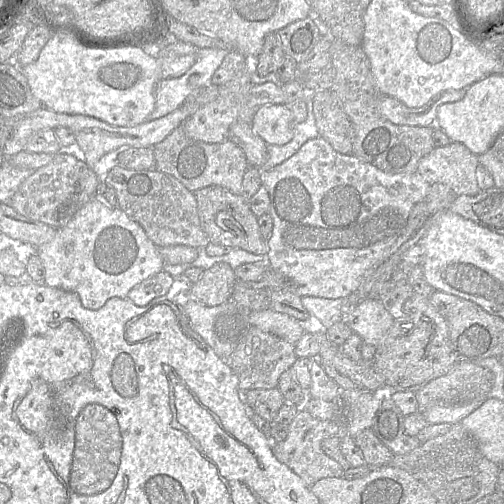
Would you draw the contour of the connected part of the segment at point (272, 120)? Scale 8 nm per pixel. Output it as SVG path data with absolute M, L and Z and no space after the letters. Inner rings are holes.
M285 104L264 105L257 108L252 119L253 132L269 145L285 145L294 137L296 122Z

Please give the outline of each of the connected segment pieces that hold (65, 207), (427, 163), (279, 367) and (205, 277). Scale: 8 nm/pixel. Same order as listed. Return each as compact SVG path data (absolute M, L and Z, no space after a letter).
M57 153L45 166L35 170L12 197L9 206L19 214L59 229L93 197L100 183L93 169L72 154Z
M451 142L443 147L435 147L422 157L417 172L430 185L444 184L457 196L476 195L481 191L476 178L478 165L478 155L462 143Z
M250 326L228 359L228 364L237 377L238 388L243 392L252 389L276 388L281 374L288 370L296 359L294 345L258 327Z
M219 262L203 271L200 279L191 286L193 298L206 306L218 306L231 299L236 282L234 269Z

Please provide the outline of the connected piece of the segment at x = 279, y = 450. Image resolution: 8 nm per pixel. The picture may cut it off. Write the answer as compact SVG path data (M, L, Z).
M300 407L294 420L288 427L286 439L283 442L275 444L272 451L278 461L288 466L311 488L320 479L344 477L342 467L323 452L321 443L326 438L334 436L342 438L346 434L344 432L344 426L340 423L334 420L314 418L303 407Z

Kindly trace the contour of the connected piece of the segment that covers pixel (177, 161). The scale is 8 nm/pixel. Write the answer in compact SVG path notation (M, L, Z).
M182 123L156 144L153 152L155 168L172 175L192 192L207 186L220 186L234 194L242 194L242 180L249 165L241 148L228 139L215 144L192 140L185 134Z

